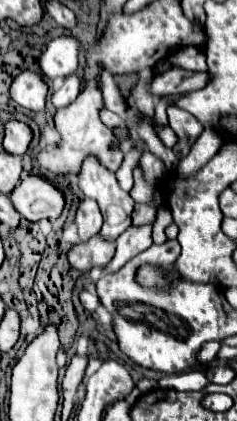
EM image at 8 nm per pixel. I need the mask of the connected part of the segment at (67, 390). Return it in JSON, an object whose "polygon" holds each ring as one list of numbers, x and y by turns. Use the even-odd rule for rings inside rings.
{"polygon":[[75,355,67,367,67,373,63,377,63,403,73,403,73,397,75,397,75,391,83,379,83,373,85,373,85,367,87,367,87,359,85,357,79,357]]}

